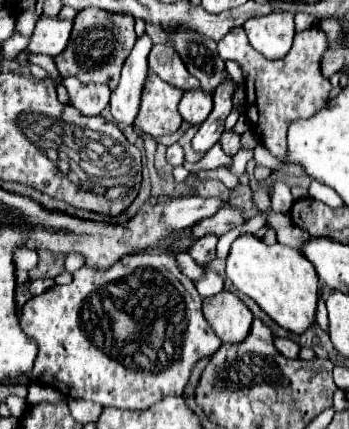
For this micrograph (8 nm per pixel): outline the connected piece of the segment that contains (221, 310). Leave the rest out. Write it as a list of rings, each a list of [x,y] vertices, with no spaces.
[[[220,291],[202,303],[206,321],[224,343],[240,343],[246,339],[252,325],[252,313],[232,291]]]

